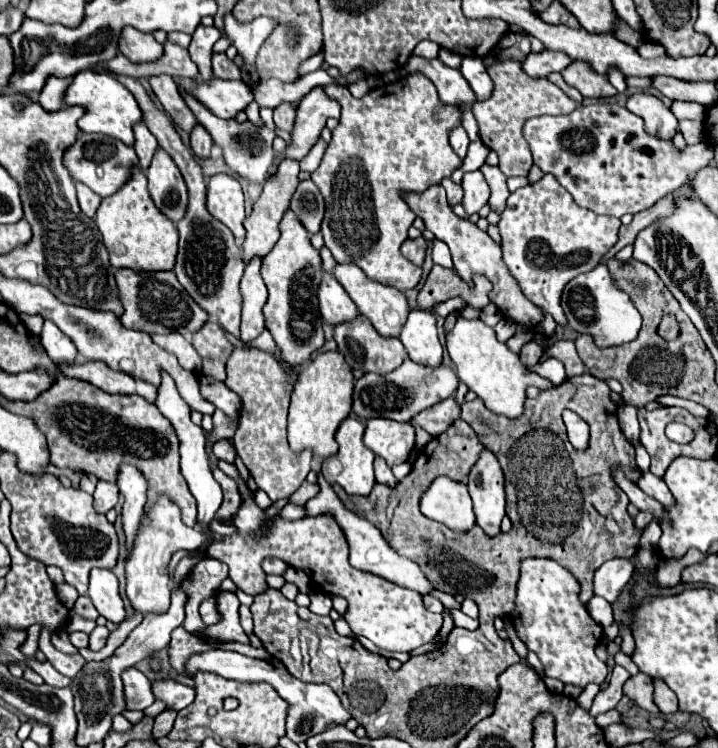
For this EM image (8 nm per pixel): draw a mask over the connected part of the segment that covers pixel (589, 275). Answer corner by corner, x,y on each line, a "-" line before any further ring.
600,264
594,270
576,276
564,288
562,308
568,318
568,326
578,334
590,334
598,348
622,346
626,342
632,342
642,326
640,312
632,304
630,296
614,282
606,264

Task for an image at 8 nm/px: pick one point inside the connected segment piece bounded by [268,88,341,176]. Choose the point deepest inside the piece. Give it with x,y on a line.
311,115

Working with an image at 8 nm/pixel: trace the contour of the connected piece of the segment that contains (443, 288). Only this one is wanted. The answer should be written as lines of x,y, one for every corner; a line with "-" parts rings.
434,266
432,272
428,274
428,280
422,292
418,294
418,306
431,310
435,305
435,296
438,302
460,296
468,302
468,306
474,306
474,308
484,308
490,302
488,294
476,292
454,270
448,270
442,266

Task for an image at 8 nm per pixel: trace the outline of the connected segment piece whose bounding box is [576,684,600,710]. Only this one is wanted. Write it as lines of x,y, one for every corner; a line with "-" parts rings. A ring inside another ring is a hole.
588,684
586,688
583,689
582,693
576,699
578,704
583,708
589,710
592,706
595,696
600,691
600,686
597,684

